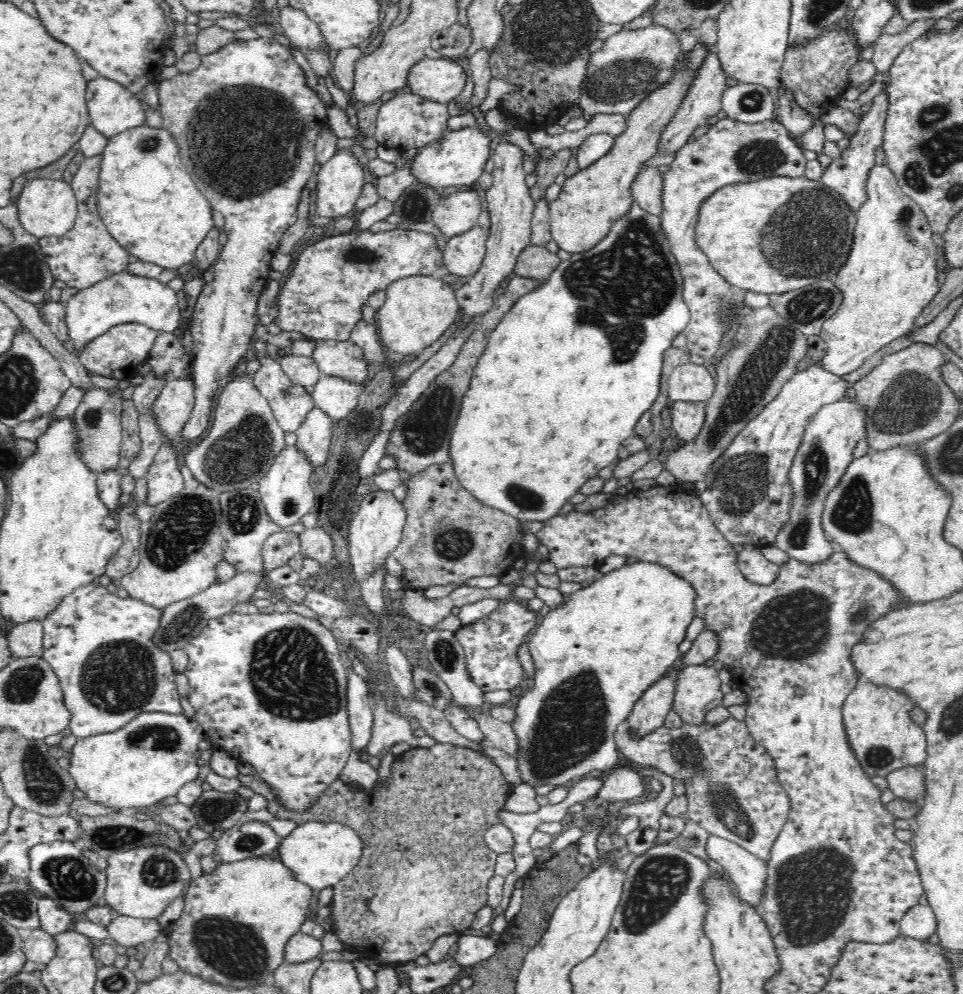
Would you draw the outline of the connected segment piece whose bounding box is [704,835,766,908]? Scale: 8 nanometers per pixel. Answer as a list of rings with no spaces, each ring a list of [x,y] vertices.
[[[716,835],[706,838],[704,850],[711,860],[724,867],[740,897],[756,908],[766,880],[765,861],[738,843]]]

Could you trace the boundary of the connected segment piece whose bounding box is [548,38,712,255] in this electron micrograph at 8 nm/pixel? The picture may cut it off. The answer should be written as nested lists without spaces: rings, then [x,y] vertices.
[[[702,40],[678,56],[672,66],[672,76],[648,92],[644,100],[627,115],[626,130],[613,140],[612,148],[592,166],[576,172],[571,177],[560,180],[560,195],[548,206],[548,228],[551,240],[560,250],[570,254],[582,253],[604,240],[614,222],[626,216],[634,204],[631,186],[648,158],[654,156],[659,134],[670,119],[678,112],[692,81],[709,56],[712,47]]]

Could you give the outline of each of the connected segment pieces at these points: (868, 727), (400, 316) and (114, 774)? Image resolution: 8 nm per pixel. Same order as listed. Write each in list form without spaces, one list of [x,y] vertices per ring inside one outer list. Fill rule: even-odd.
[[[863,681],[856,682],[854,688],[845,696],[840,707],[845,742],[866,776],[884,777],[888,771],[900,765],[925,762],[927,742],[921,726],[910,716],[910,710],[915,707],[903,694]]]
[[[431,275],[393,280],[384,291],[385,299],[376,309],[377,338],[384,350],[391,350],[402,356],[418,354],[437,341],[454,323],[459,309],[451,286]]]
[[[140,711],[130,722],[125,722],[118,730],[107,733],[76,737],[76,744],[68,756],[68,774],[82,796],[104,808],[116,811],[148,811],[154,804],[168,796],[176,796],[180,788],[196,780],[199,774],[196,752],[198,744],[207,736],[196,721],[183,713],[172,714],[168,711]]]

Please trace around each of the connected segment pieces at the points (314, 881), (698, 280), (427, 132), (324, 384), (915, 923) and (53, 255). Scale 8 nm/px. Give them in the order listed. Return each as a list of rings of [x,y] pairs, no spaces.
[[[308,821],[300,823],[288,836],[279,840],[273,856],[285,866],[294,881],[320,892],[344,880],[355,869],[361,855],[361,840],[351,828],[336,822]]]
[[[722,118],[712,124],[702,136],[687,142],[676,151],[674,160],[661,174],[659,229],[674,257],[681,276],[681,301],[688,308],[688,322],[681,333],[686,339],[690,354],[711,358],[718,348],[724,332],[727,332],[746,311],[738,300],[738,292],[710,265],[693,242],[693,224],[697,206],[716,187],[733,182],[753,181],[766,175],[804,176],[806,162],[796,139],[775,119],[756,124]]]
[[[398,93],[392,99],[384,101],[378,108],[376,116],[376,132],[373,137],[380,145],[386,145],[404,151],[420,148],[435,141],[446,131],[449,118],[447,105],[426,101],[412,93]]]
[[[322,374],[312,385],[310,397],[316,409],[324,412],[332,422],[342,420],[356,408],[360,398],[358,383]]]
[[[928,903],[916,904],[899,922],[900,935],[916,941],[927,941],[936,930],[937,921]]]
[[[101,155],[84,157],[68,182],[72,187],[77,204],[76,218],[72,228],[61,235],[43,236],[38,239],[44,262],[50,269],[49,273],[60,286],[73,286],[78,290],[90,288],[112,274],[126,270],[127,264],[130,262],[128,251],[109,236],[97,213],[97,174],[100,159]]]

